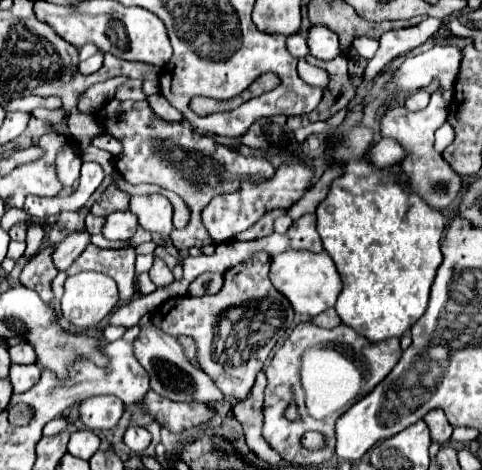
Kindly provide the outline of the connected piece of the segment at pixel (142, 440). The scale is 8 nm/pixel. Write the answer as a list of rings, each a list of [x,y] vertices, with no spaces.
[[[132,426],[132,428],[128,428],[126,434],[124,434],[124,444],[126,444],[134,454],[142,454],[142,452],[148,448],[150,440],[152,440],[150,432],[148,432],[146,428],[142,428],[142,426]]]

